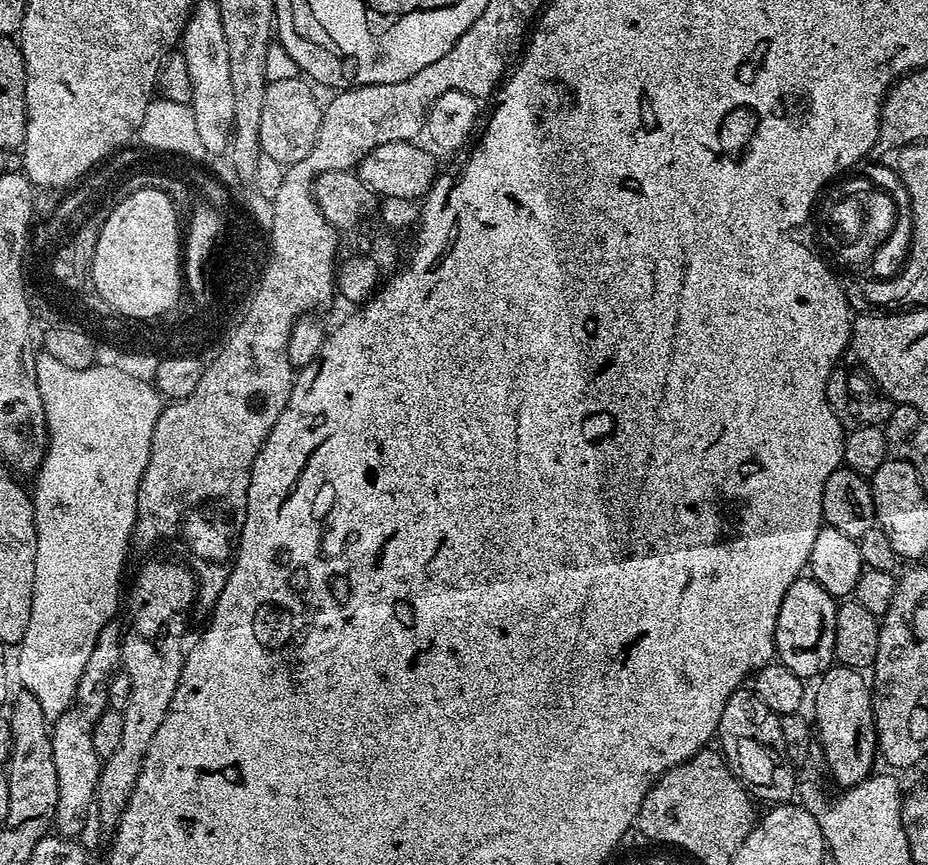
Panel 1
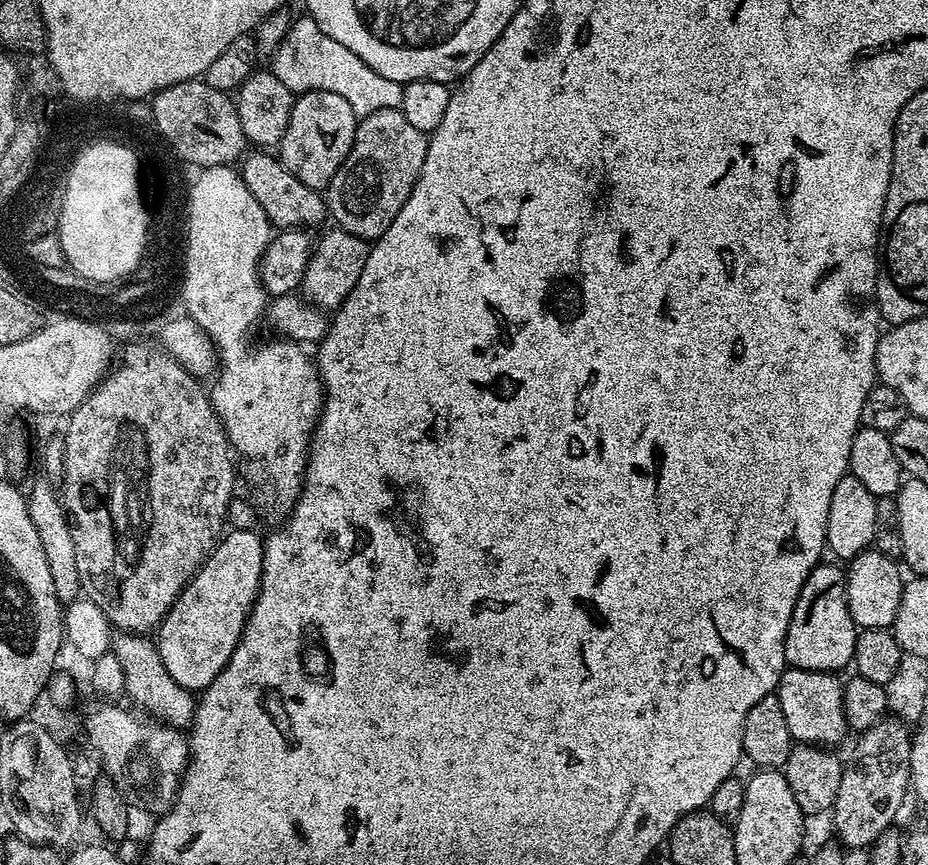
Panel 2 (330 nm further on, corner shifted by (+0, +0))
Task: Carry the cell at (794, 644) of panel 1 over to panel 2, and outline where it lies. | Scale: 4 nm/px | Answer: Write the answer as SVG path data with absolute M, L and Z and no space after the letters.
M831 563L817 564L798 594L784 643L784 659L791 667L836 674L839 668L852 664L858 629L848 609L845 569L839 563Z

